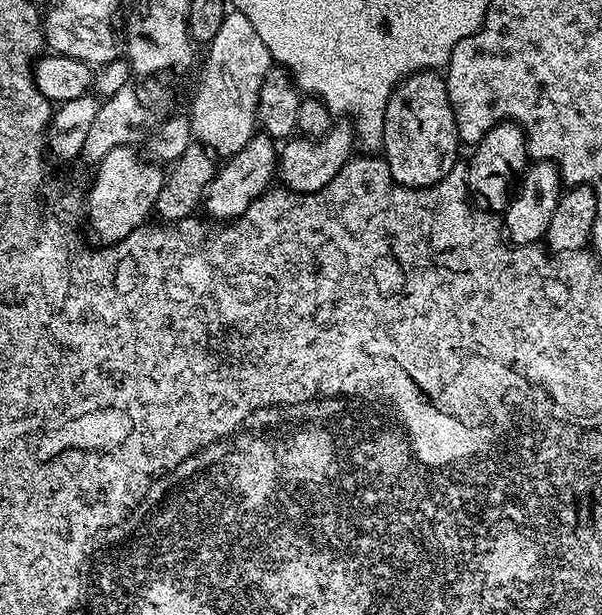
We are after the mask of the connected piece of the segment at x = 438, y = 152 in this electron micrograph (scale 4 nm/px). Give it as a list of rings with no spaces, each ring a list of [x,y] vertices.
[[[437,71],[413,73],[389,96],[383,127],[383,156],[394,179],[412,189],[438,185],[458,164],[457,124],[445,78]]]

